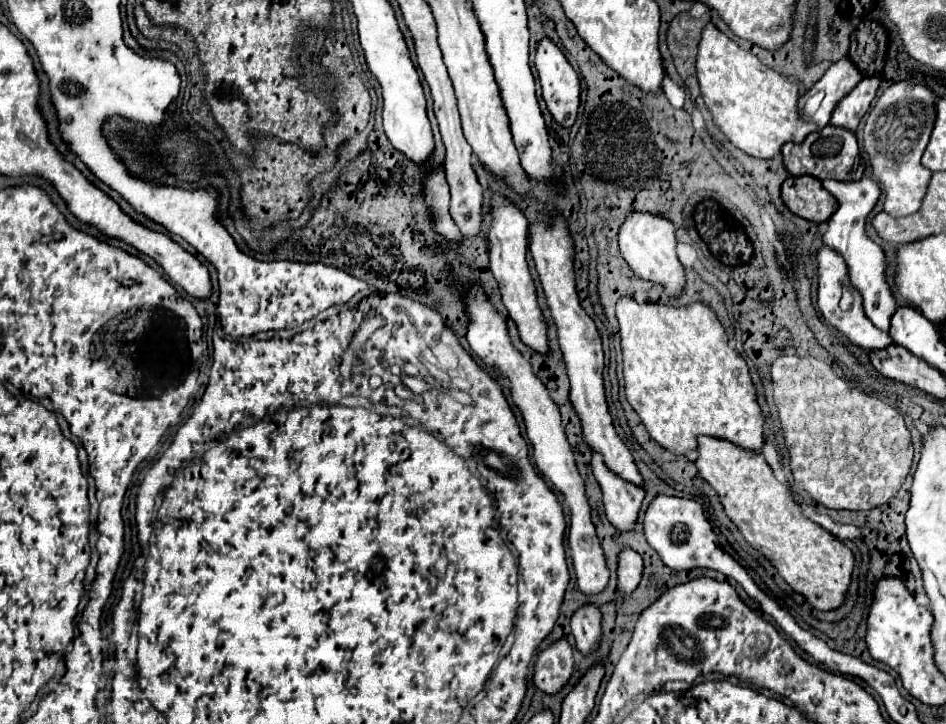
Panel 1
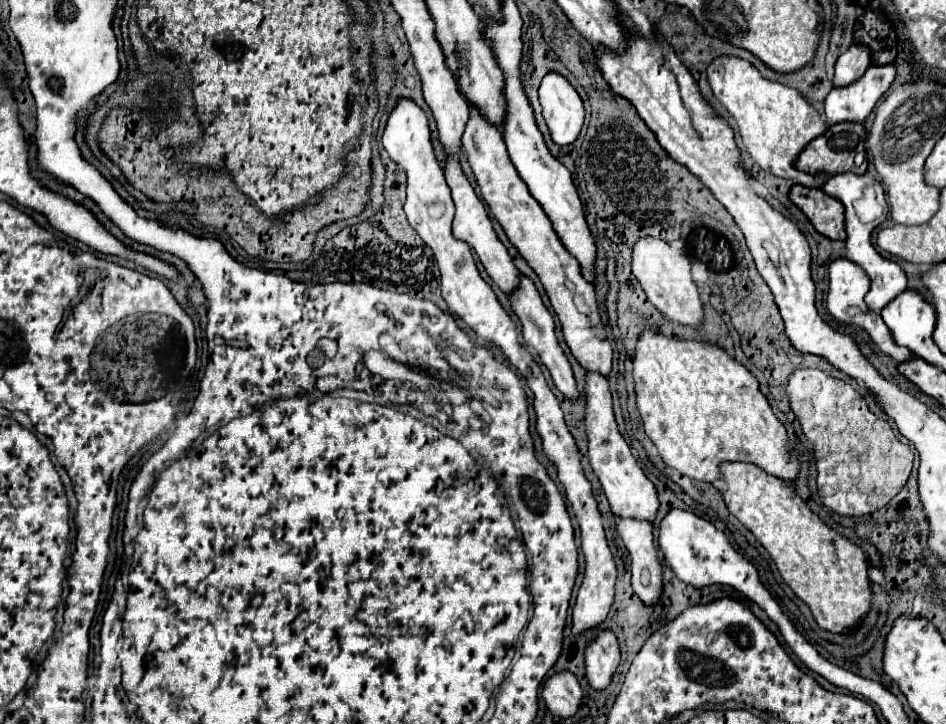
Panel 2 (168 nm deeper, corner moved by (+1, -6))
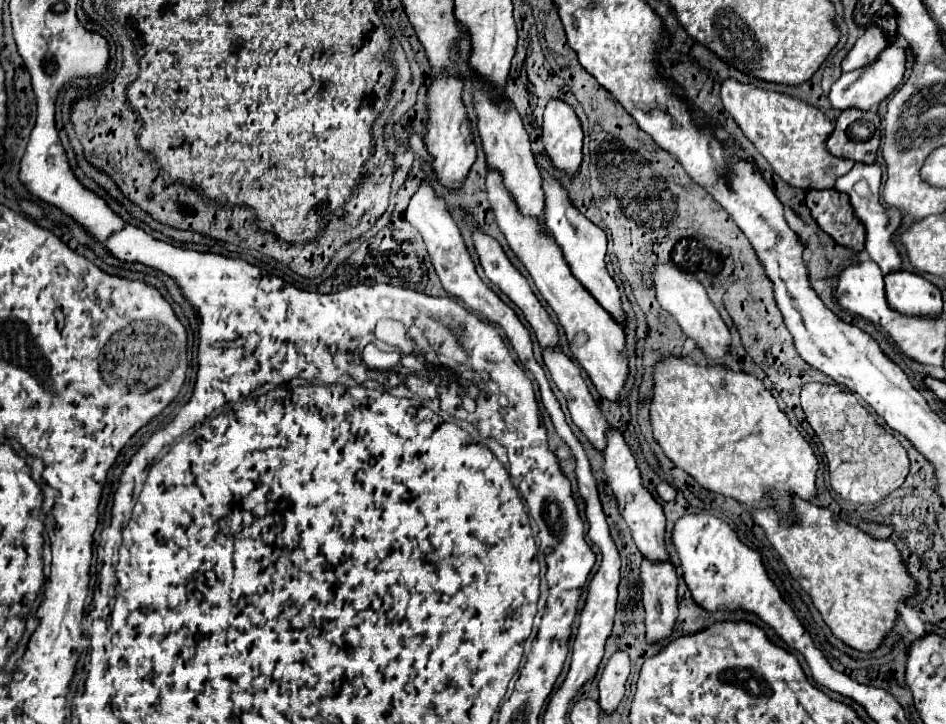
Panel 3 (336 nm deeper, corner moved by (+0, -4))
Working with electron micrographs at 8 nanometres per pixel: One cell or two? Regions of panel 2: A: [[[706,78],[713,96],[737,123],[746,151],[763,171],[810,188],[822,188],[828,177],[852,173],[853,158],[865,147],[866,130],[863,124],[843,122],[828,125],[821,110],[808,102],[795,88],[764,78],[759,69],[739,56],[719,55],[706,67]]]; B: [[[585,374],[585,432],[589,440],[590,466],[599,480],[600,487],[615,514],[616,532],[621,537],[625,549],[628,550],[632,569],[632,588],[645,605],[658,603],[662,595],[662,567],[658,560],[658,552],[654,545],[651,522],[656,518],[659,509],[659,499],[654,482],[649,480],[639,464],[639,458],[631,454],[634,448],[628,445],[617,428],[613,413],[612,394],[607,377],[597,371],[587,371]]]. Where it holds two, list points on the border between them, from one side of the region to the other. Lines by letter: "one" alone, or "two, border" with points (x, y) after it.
A: two, border (829, 126), (797, 155), (793, 163), (799, 170), (813, 175), (824, 174), (827, 177)
B: two, border (615, 515), (637, 517), (645, 519), (650, 523)

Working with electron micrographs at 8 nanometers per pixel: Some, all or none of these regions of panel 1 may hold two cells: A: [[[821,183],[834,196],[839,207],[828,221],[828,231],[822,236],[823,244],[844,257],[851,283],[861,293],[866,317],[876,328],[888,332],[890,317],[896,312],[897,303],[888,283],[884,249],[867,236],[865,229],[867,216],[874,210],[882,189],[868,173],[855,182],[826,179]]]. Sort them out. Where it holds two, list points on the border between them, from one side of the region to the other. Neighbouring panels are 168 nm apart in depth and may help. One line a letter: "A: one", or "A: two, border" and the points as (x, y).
A: one

